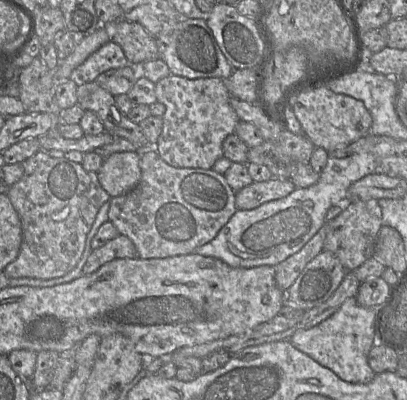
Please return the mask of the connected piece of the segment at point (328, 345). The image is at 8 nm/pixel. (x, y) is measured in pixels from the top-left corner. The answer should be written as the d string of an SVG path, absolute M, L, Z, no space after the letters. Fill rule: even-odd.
M350 297L326 320L312 328L297 331L288 340L295 348L332 370L342 380L368 383L376 374L368 362L369 352L377 343L373 327L375 311L376 309L359 305L356 297Z

